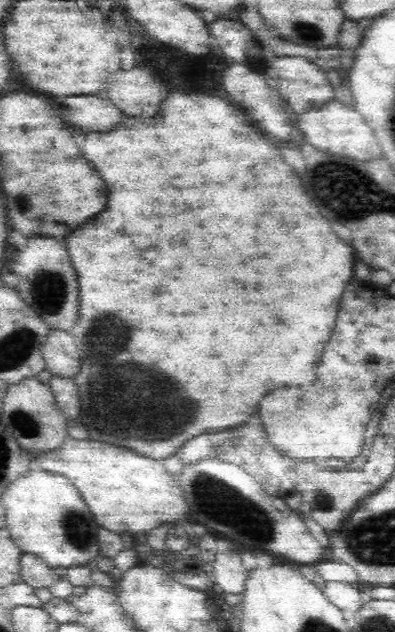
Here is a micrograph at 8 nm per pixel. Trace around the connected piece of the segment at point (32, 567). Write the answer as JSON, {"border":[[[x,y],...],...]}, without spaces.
{"border":[[[21,552],[19,570],[22,582],[35,588],[50,588],[60,579],[60,572],[39,560],[35,554]]]}

